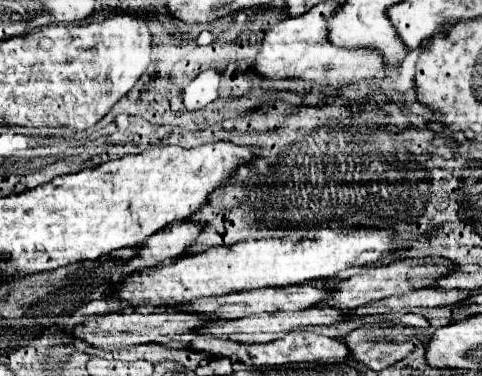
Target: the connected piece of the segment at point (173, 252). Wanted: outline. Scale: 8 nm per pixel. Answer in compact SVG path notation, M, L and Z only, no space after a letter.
M183 221L173 223L173 227L165 227L165 231L157 231L157 235L151 235L141 243L141 251L137 257L133 257L125 269L123 275L129 275L129 271L141 271L141 267L155 267L157 263L167 263L173 257L179 257L185 247L189 247L203 231L205 223L195 221Z

